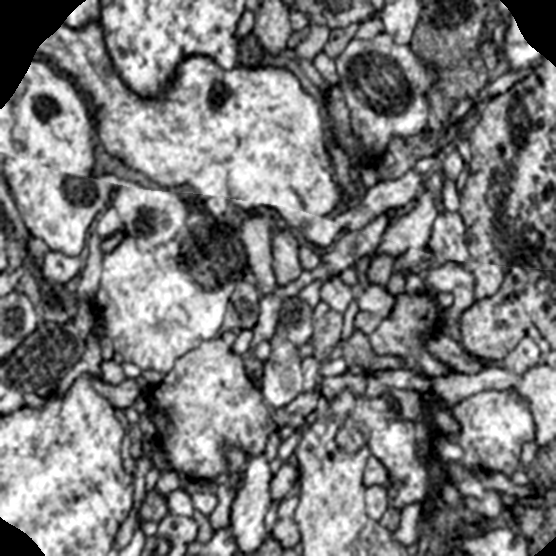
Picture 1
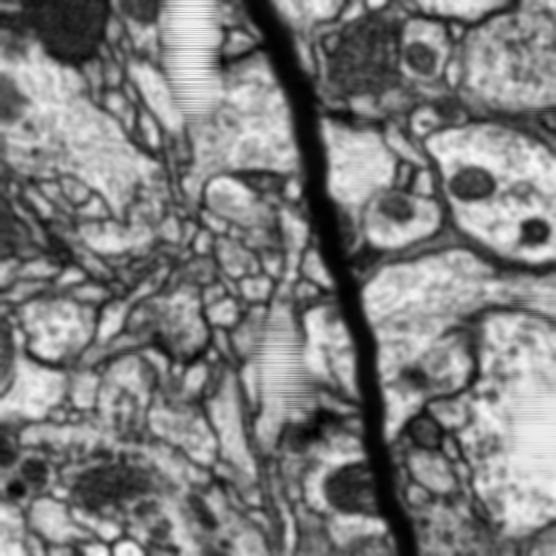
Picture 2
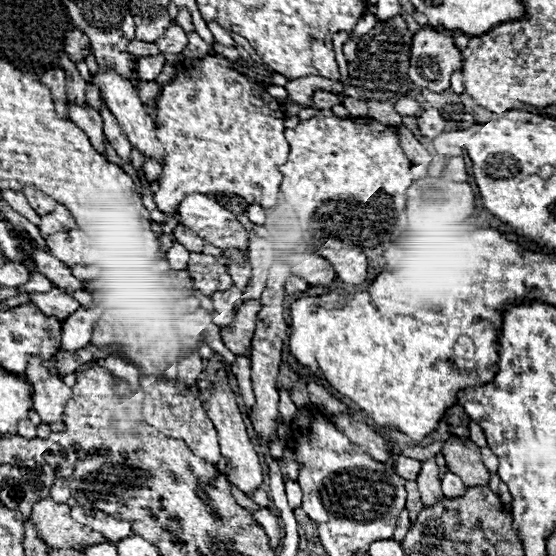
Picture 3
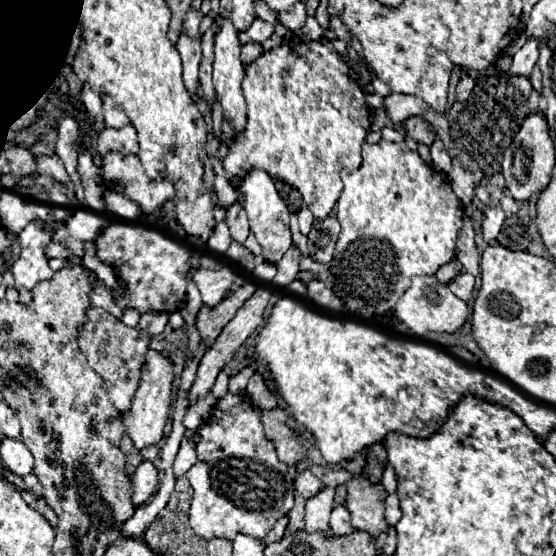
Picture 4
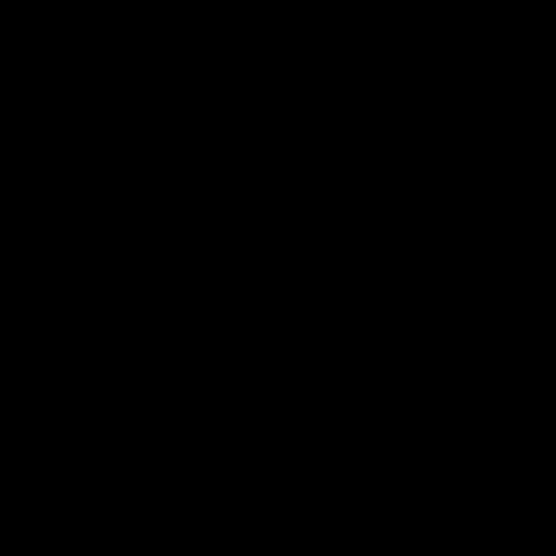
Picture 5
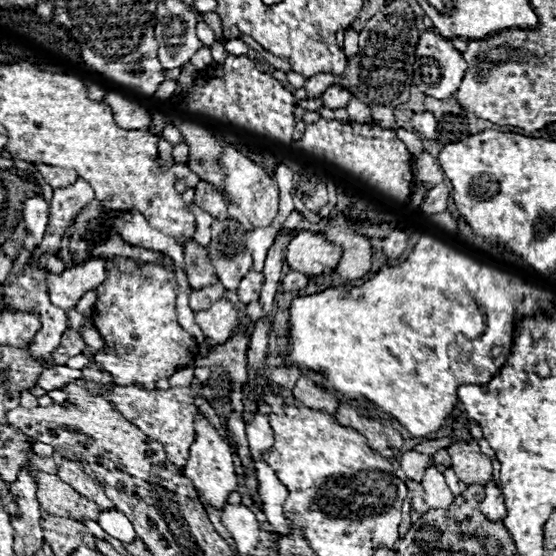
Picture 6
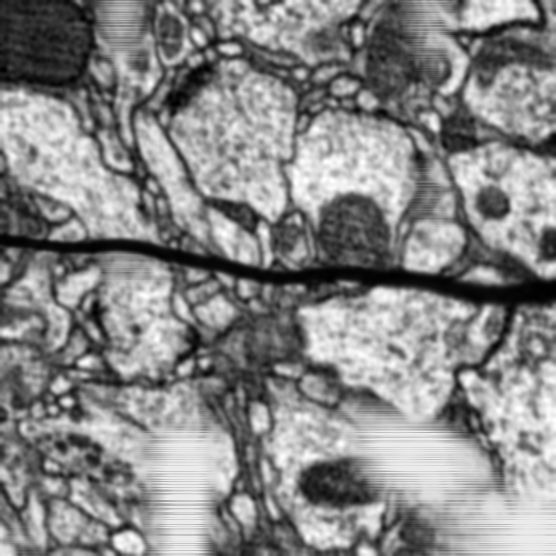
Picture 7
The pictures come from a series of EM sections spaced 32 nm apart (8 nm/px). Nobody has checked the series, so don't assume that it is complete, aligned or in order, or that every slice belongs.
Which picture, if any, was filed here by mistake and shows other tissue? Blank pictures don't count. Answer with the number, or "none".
none

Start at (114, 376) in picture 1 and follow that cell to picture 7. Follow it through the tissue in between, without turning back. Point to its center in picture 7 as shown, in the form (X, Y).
(345, 86)

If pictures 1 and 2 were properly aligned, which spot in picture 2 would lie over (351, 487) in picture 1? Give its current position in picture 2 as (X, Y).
(101, 180)

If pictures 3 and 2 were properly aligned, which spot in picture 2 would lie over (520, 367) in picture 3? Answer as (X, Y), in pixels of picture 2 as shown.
(502, 373)

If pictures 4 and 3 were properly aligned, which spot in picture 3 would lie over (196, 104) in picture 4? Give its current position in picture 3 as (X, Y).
(113, 163)

